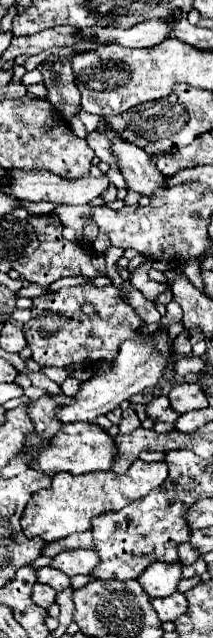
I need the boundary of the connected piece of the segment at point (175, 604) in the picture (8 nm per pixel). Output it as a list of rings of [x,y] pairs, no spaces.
[[[174,592],[174,594],[166,596],[166,598],[154,598],[152,604],[154,604],[154,608],[156,608],[162,622],[176,620],[180,614],[186,612],[186,606],[188,606],[186,596],[180,594],[180,592]]]

